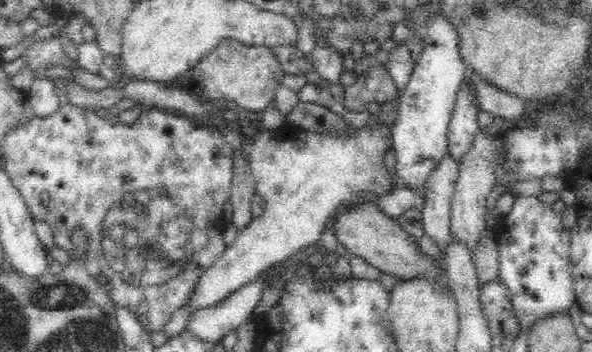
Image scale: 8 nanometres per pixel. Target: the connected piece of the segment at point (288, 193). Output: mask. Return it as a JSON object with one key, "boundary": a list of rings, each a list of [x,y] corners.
{"boundary":[[[387,122],[383,128],[367,130],[355,130],[349,126],[347,134],[303,130],[279,140],[275,154],[269,160],[267,156],[263,158],[263,148],[249,148],[247,160],[251,162],[257,194],[267,200],[265,214],[253,218],[245,228],[241,228],[237,240],[201,274],[195,290],[185,300],[185,304],[191,304],[189,312],[193,314],[195,310],[221,302],[231,292],[253,282],[267,268],[275,268],[291,254],[315,244],[323,234],[327,218],[351,194],[365,194],[367,190],[367,198],[373,202],[377,200],[375,196],[369,196],[373,190],[389,194],[395,184],[383,166],[383,152],[391,142],[387,140],[391,130],[391,124]]]}

